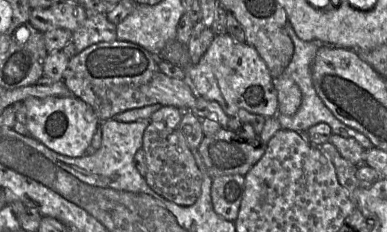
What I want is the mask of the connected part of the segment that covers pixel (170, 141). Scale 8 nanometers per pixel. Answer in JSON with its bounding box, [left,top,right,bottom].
[143,121,202,206]

